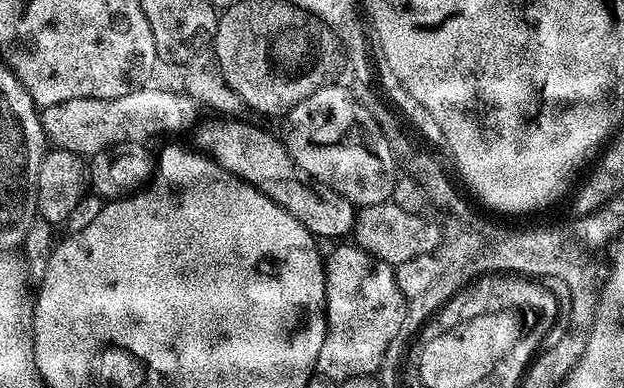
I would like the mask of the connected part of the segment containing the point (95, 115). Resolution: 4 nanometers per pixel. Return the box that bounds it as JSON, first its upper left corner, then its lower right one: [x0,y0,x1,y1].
[42,84,201,156]

